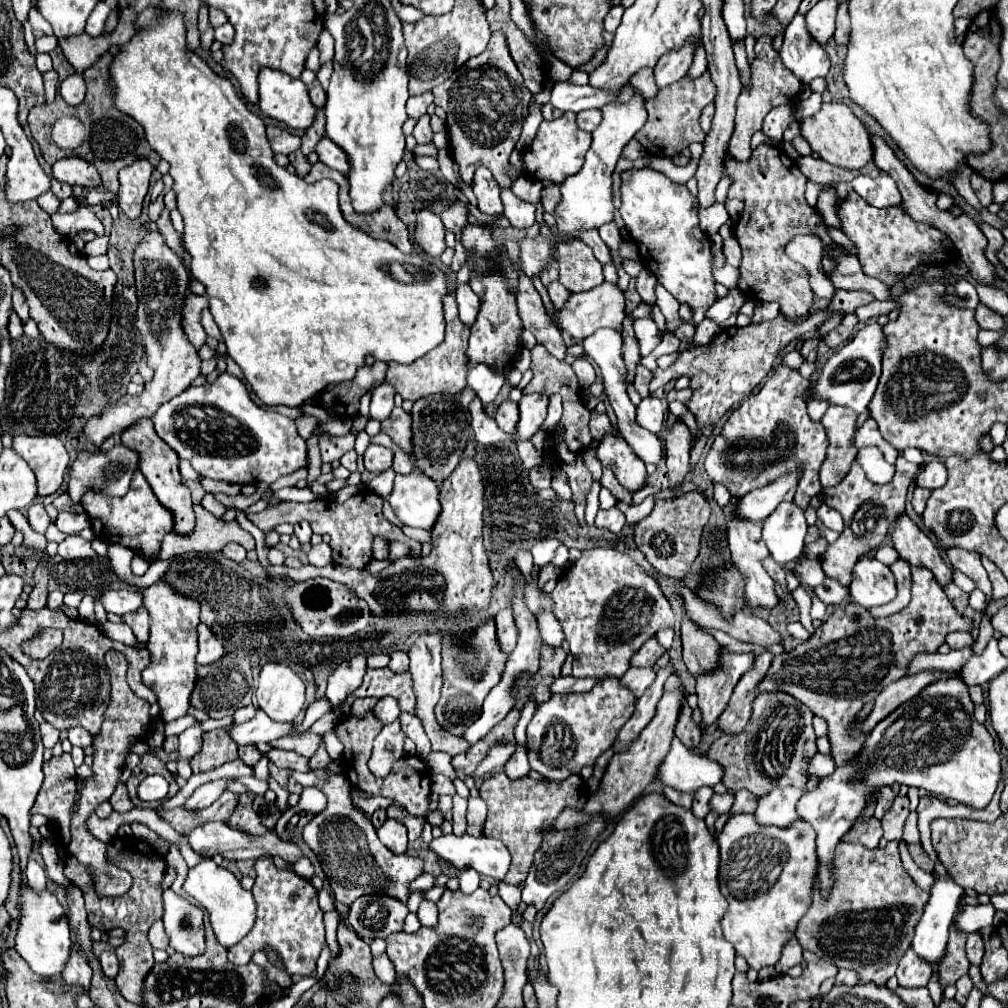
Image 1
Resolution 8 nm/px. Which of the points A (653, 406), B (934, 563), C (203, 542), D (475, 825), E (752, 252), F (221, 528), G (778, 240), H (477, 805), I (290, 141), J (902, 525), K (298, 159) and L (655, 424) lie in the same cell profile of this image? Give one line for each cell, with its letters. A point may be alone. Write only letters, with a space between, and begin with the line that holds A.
A L
B J
C F
D H
E G
I
K

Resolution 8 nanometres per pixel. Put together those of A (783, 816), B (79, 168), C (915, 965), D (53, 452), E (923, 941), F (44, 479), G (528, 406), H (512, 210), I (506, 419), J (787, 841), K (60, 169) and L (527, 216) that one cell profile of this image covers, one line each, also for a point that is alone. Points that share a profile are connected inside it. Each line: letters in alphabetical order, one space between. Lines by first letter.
A
B K
C
D F
E
G
H L
I
J

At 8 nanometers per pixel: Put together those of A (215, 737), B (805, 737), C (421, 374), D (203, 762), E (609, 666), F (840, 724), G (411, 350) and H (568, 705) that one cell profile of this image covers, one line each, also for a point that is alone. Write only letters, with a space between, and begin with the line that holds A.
A D
B
C
E
F
G
H

